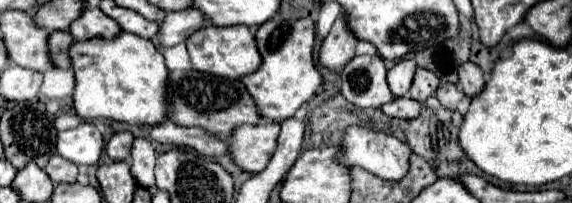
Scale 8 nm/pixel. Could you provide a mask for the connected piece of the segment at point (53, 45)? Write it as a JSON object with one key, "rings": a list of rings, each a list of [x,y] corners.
{"rings":[[[50,32],[48,34],[48,54],[50,54],[50,62],[54,64],[54,68],[60,68],[60,70],[70,68],[70,60],[66,52],[72,42],[74,38],[70,36],[70,32]]]}

